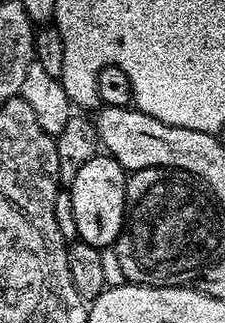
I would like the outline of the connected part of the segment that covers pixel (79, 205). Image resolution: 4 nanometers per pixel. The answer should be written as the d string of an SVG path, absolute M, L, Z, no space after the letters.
M97 153L90 161L84 162L75 180L70 183L68 190L72 197L72 214L76 216L76 233L81 242L99 249L113 248L114 242L120 237L122 226L126 220L126 180L127 171L118 164L111 155Z

